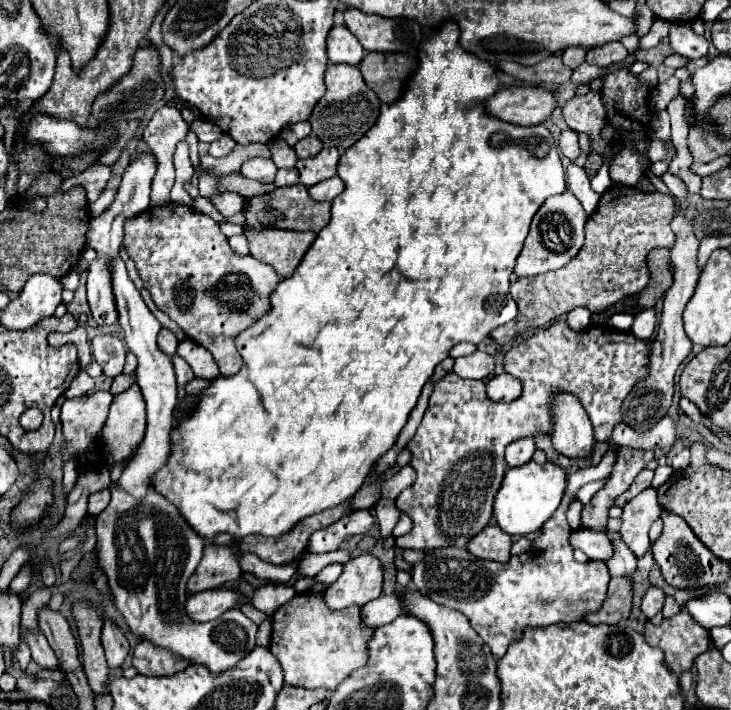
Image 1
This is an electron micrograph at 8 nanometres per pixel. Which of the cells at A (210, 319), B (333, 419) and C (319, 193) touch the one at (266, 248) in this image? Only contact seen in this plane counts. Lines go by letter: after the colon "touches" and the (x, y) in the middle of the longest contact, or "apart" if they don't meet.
A: touches (265, 263)
B: touches (301, 258)
C: apart

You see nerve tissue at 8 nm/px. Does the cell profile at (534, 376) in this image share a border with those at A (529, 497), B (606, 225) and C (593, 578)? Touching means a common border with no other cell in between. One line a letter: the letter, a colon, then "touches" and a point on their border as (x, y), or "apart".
A: touches (497, 492)
B: touches (531, 332)
C: touches (435, 549)

